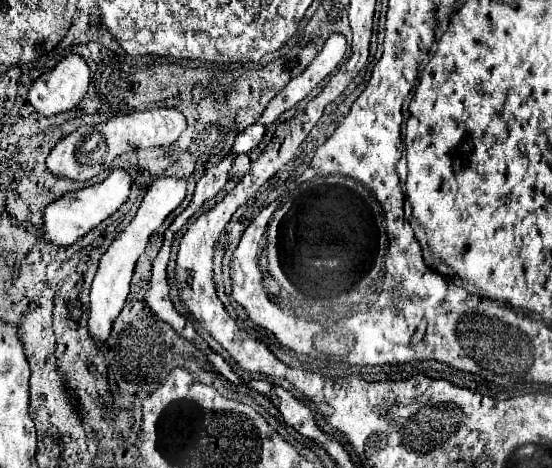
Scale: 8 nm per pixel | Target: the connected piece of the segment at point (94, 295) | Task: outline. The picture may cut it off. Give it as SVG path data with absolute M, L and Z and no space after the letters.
M158 178L158 180L154 180L154 184L146 192L134 220L130 222L130 226L102 254L100 266L98 266L98 272L94 276L92 290L90 290L90 312L88 312L88 332L90 332L96 346L102 346L110 338L112 322L118 318L118 314L126 302L130 278L132 278L134 264L136 264L138 256L144 252L150 236L162 226L166 216L182 204L184 198L186 198L186 180L182 180L182 178Z

